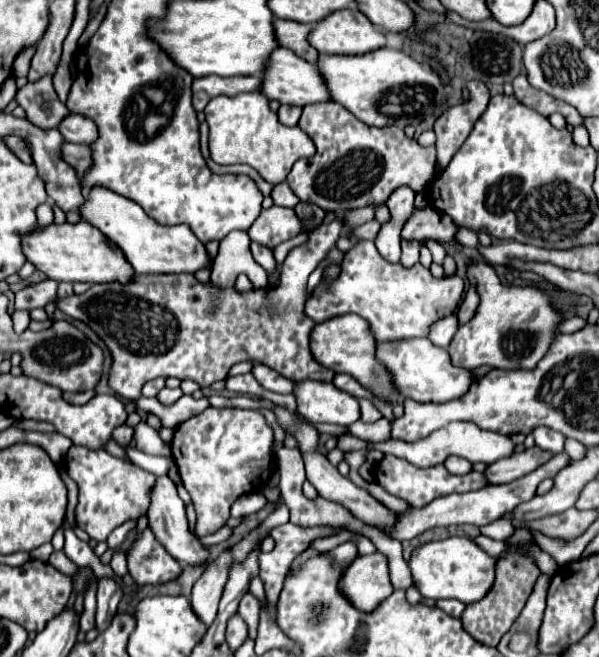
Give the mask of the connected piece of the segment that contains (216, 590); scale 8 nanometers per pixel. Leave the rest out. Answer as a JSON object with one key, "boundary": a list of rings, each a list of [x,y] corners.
{"boundary":[[[221,553],[207,571],[199,577],[199,581],[193,585],[191,593],[191,609],[203,621],[203,625],[211,625],[217,615],[217,605],[223,593],[223,585],[227,583],[227,571],[233,563],[233,557],[229,553]]]}

